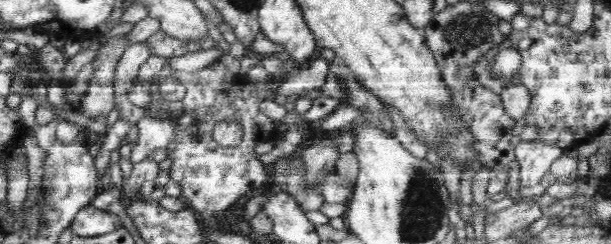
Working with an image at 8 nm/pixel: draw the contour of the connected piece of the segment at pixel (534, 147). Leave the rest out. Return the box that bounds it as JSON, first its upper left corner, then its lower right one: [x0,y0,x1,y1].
[514,141,562,188]

